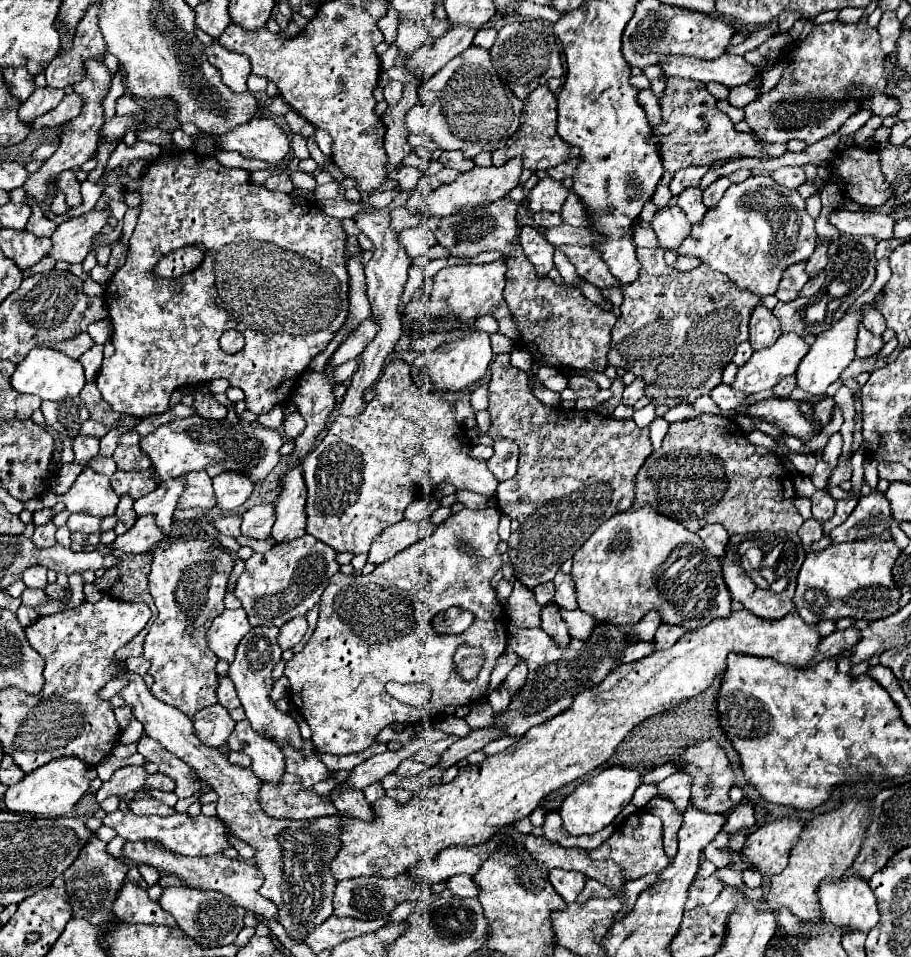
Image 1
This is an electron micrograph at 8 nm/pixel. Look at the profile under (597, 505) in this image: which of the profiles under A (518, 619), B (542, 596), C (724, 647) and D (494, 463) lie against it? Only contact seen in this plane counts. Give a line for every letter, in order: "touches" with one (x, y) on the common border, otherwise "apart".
A: touches (517, 578)
B: touches (541, 583)
C: apart
D: touches (517, 456)

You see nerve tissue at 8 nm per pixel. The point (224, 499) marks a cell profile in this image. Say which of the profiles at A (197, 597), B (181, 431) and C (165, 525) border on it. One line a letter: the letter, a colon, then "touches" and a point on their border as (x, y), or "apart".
A: apart
B: touches (237, 472)
C: apart

